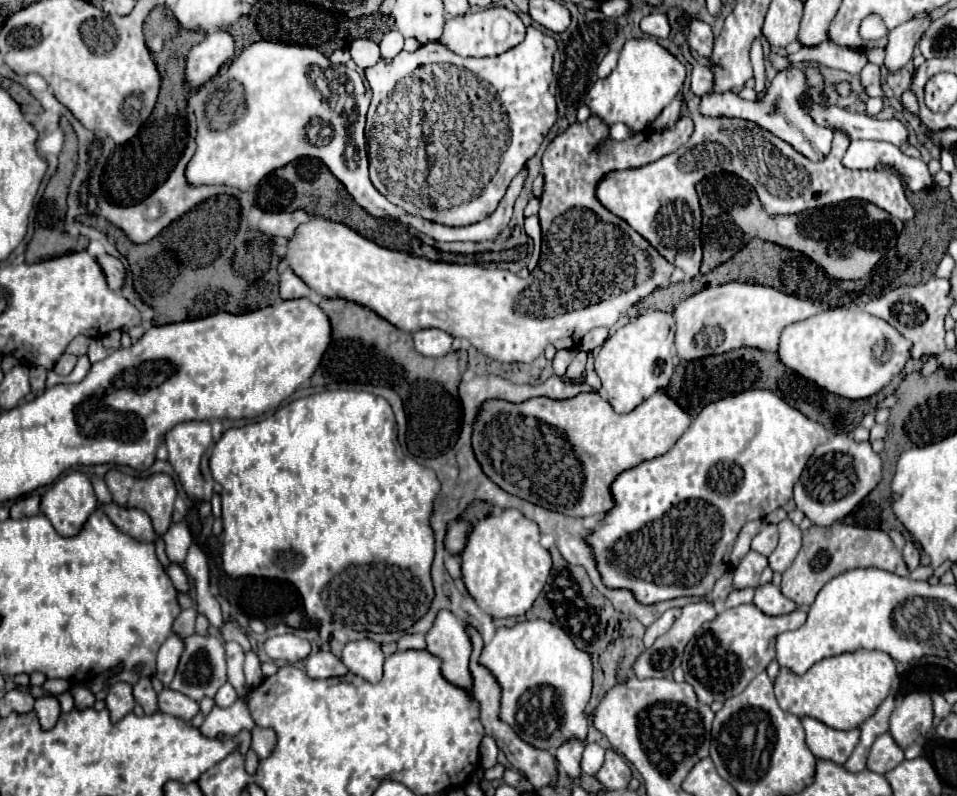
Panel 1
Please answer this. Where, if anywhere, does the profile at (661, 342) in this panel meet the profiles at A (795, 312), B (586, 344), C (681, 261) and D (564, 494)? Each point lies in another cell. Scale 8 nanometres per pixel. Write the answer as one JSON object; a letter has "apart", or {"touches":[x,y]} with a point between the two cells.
{"A":{"touches":[674,331]},"B":{"touches":[606,338]},"C":"apart","D":{"touches":[630,410]}}

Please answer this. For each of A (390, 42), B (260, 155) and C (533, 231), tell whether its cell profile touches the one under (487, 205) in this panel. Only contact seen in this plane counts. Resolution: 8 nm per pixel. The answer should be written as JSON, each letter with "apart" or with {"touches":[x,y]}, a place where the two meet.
{"A":{"touches":[391,57]},"B":{"touches":[366,153]},"C":"apart"}

